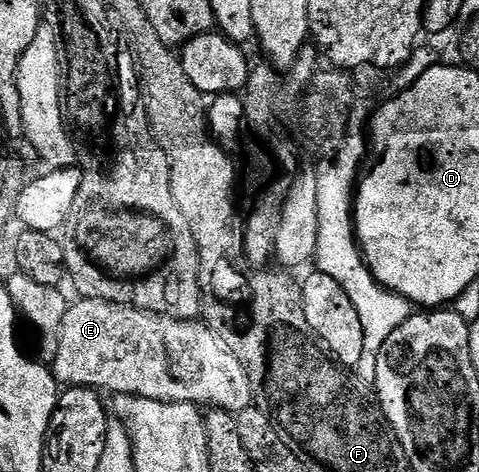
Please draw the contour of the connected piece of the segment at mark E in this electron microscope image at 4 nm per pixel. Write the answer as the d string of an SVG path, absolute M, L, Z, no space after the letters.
M89 296L78 301L82 302L76 303L75 306L73 303L66 307L64 324L60 328L60 336L58 337L58 351L52 355L52 373L63 387L89 386L99 392L111 390L114 394L126 394L125 396L135 398L151 398L154 402L192 402L195 404L211 402L209 404L211 407L231 412L247 410L252 404L252 399L255 397L254 387L250 385L246 370L242 367L242 361L230 351L228 344L224 344L222 335L213 325L202 320L183 320L173 316L153 314L150 310L137 310L135 306L121 306L115 302L96 300Z

